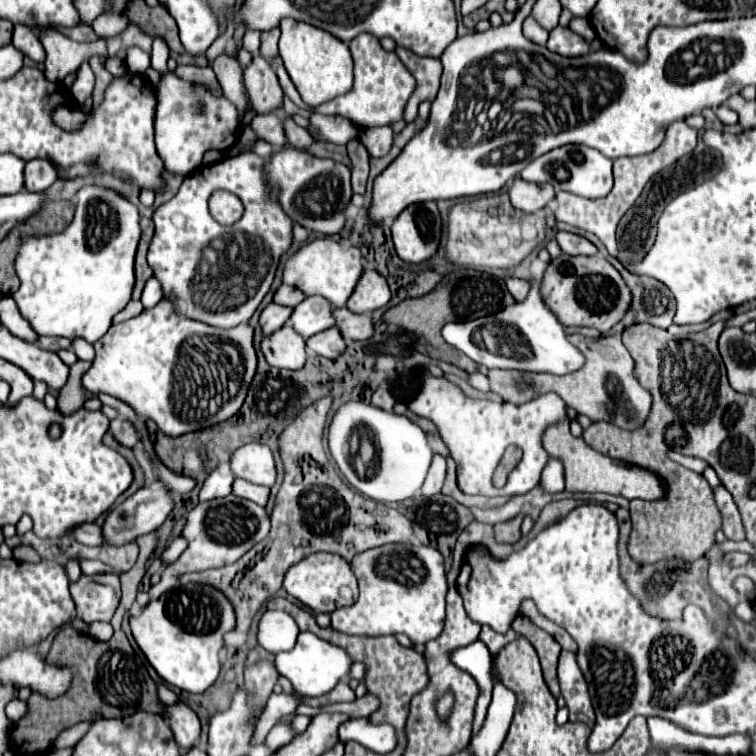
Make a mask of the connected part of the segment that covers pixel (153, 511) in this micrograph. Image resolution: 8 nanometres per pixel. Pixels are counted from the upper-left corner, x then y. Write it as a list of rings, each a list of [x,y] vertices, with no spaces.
[[[154,482],[154,484],[146,486],[146,488],[136,490],[130,498],[126,498],[122,504],[114,506],[106,514],[106,520],[102,524],[104,546],[122,546],[122,544],[128,544],[132,540],[136,540],[142,534],[154,532],[168,518],[168,514],[172,512],[172,508],[174,508],[172,494],[160,482]]]

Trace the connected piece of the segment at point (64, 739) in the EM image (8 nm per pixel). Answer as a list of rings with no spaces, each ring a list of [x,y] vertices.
[[[80,722],[80,724],[72,726],[72,728],[62,730],[62,734],[58,734],[58,738],[54,740],[56,742],[54,746],[56,748],[72,748],[88,732],[88,728],[90,728],[90,722]]]

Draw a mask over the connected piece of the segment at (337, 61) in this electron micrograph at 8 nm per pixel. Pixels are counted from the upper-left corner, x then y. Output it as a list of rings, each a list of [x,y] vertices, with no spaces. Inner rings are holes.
[[[292,18],[280,20],[280,32],[280,56],[304,104],[314,108],[324,100],[346,94],[352,88],[352,56],[342,40],[332,36],[330,32]]]

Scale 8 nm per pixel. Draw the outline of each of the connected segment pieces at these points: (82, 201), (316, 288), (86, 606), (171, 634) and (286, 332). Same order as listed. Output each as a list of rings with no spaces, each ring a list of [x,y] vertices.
[[[84,186],[78,194],[76,194],[76,212],[74,212],[74,220],[70,222],[70,226],[66,226],[64,232],[60,234],[50,234],[50,236],[22,236],[22,244],[18,246],[18,254],[14,260],[14,268],[16,274],[20,278],[20,288],[12,294],[12,298],[16,300],[16,306],[22,314],[24,320],[30,322],[30,326],[40,334],[40,336],[66,336],[68,340],[72,340],[74,336],[82,336],[86,342],[94,344],[96,340],[102,338],[102,332],[108,332],[114,314],[118,314],[132,296],[132,288],[134,288],[134,254],[136,254],[136,246],[140,240],[140,214],[138,208],[134,204],[130,204],[126,198],[122,198],[120,194],[106,190],[106,188],[98,188],[98,186]]]
[[[316,238],[316,240],[304,242],[304,246],[300,250],[286,256],[284,270],[282,270],[282,282],[296,286],[306,296],[320,294],[334,308],[342,308],[342,306],[346,306],[346,300],[348,300],[350,292],[354,290],[354,284],[358,282],[358,276],[362,274],[362,270],[364,270],[364,262],[362,262],[362,254],[358,248],[344,250],[344,248],[340,248],[338,242],[334,242],[330,238]]]
[[[82,574],[78,582],[70,582],[70,594],[76,604],[76,616],[86,624],[94,620],[110,622],[120,602],[120,580],[118,574]]]
[[[184,584],[178,586],[166,594],[162,594],[156,600],[150,600],[144,610],[138,616],[130,616],[130,628],[136,644],[148,658],[148,662],[154,666],[154,670],[172,686],[200,694],[206,688],[210,688],[220,672],[220,648],[224,646],[222,636],[234,628],[234,610],[232,604],[226,602],[226,596],[218,592],[216,588],[208,588],[202,584]]]
[[[284,324],[270,336],[264,336],[260,342],[260,350],[270,366],[298,370],[306,364],[306,340]]]

